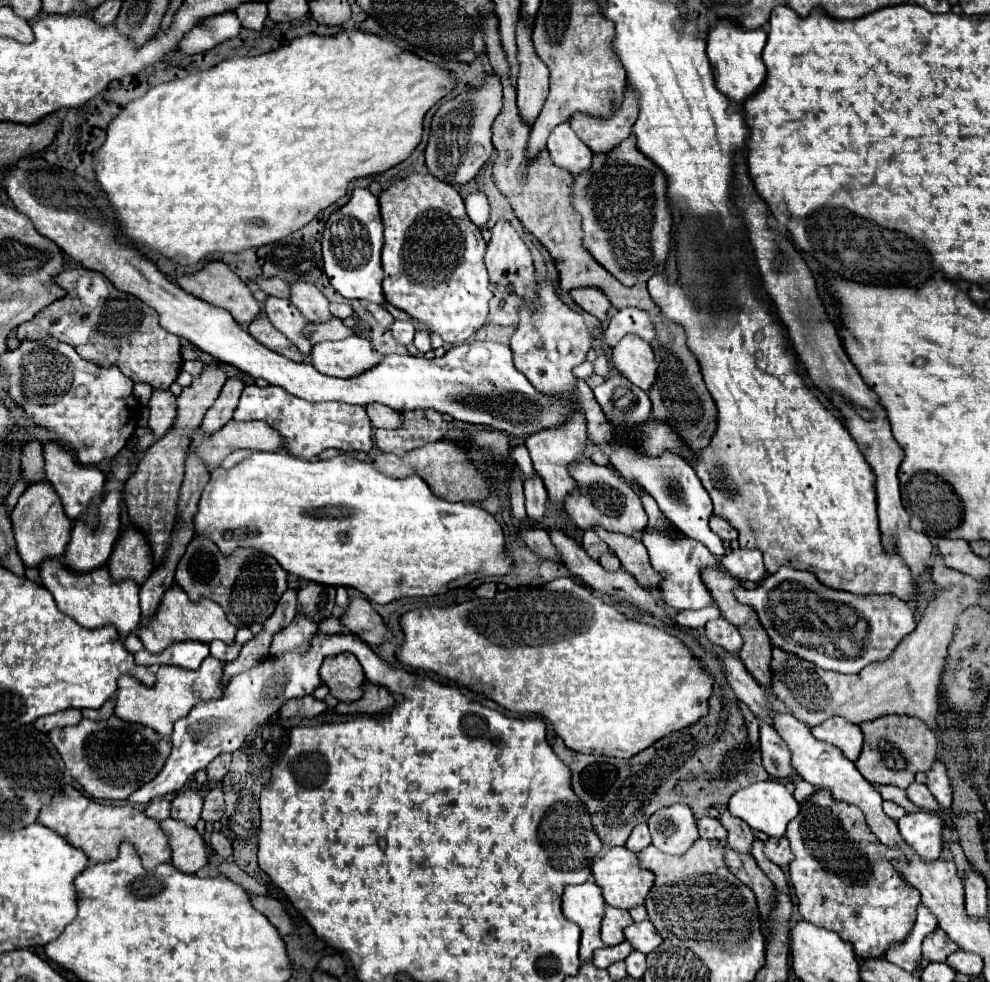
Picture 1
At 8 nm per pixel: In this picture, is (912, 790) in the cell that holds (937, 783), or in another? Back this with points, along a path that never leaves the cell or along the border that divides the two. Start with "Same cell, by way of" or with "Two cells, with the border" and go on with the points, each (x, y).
Two cells, with the border (924, 783), (925, 786), (927, 786), (927, 788), (931, 791), (931, 794), (935, 797), (935, 800), (939, 803), (939, 806), (941, 806), (943, 811)

